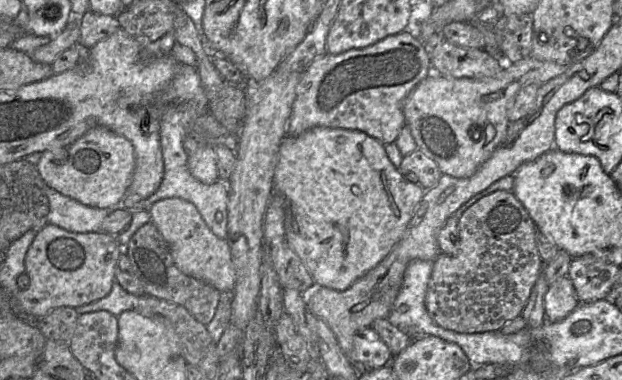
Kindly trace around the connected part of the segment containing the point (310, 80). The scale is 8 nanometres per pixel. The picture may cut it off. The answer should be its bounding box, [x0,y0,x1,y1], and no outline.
[286,30,431,145]

